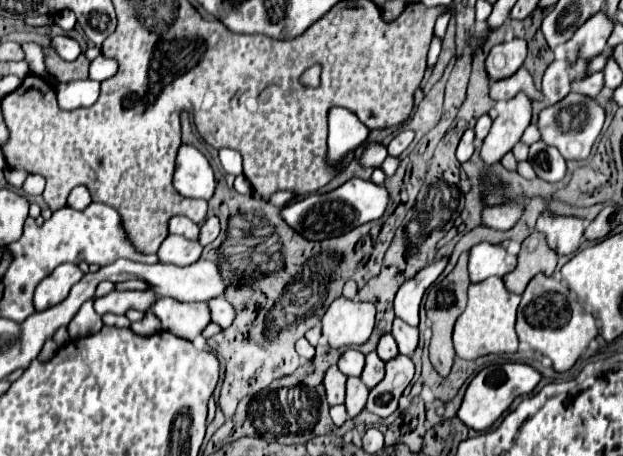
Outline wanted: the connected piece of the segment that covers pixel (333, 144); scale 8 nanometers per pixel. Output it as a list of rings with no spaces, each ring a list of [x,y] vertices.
[[[333,107],[329,111],[329,153],[327,153],[327,161],[331,163],[331,159],[335,159],[335,155],[339,155],[339,159],[343,159],[345,153],[357,149],[365,139],[367,139],[367,127],[357,119],[355,113],[345,111],[345,107]]]

